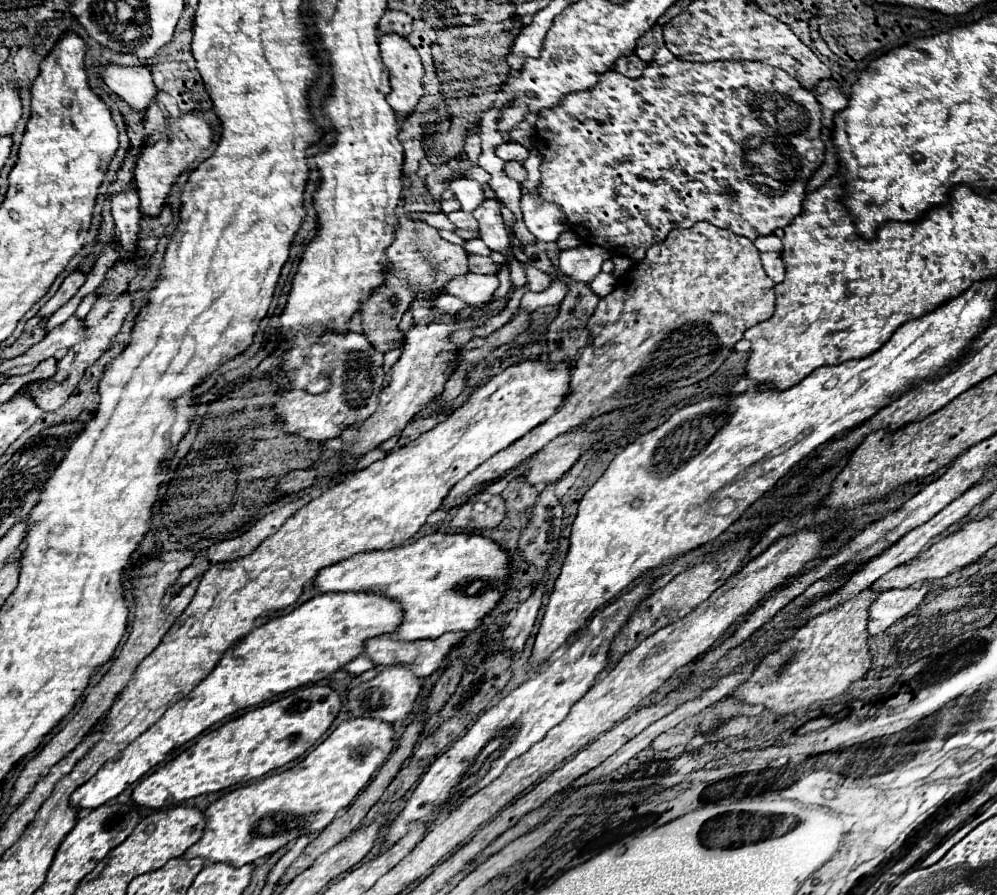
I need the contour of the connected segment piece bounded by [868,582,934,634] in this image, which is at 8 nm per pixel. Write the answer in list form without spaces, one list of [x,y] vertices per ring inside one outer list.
[[[924,582],[922,586],[912,586],[904,590],[888,590],[878,596],[878,600],[870,606],[870,618],[868,618],[868,634],[882,634],[888,626],[892,626],[896,620],[912,614],[912,610],[918,608],[918,604],[924,600],[928,590],[934,582]]]

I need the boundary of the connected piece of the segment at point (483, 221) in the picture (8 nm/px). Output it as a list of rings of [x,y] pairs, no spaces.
[[[484,200],[472,216],[478,220],[478,232],[490,250],[508,254],[508,234],[499,209],[499,200]]]

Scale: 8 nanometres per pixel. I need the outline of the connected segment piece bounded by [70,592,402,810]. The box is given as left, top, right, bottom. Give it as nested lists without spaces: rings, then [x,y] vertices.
[[[372,592],[316,594],[292,612],[270,618],[264,626],[252,630],[244,636],[244,640],[228,648],[214,670],[186,698],[168,708],[164,716],[136,742],[122,750],[118,758],[108,760],[86,784],[74,790],[70,796],[72,808],[92,810],[102,806],[160,764],[172,748],[190,742],[222,718],[238,710],[258,706],[286,690],[318,682],[340,670],[344,664],[360,656],[362,642],[366,638],[392,632],[400,620],[400,604]]]

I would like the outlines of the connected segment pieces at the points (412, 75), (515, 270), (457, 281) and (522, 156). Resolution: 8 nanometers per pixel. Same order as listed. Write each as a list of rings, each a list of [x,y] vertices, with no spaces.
[[[390,32],[380,36],[380,56],[390,72],[390,94],[386,96],[388,104],[396,112],[410,114],[424,94],[424,66],[418,50],[406,36],[396,36],[396,32]]]
[[[512,256],[512,262],[510,262],[510,280],[512,280],[512,286],[514,290],[520,290],[526,286],[526,276],[524,276],[524,270],[522,266],[518,264],[518,260]]]
[[[468,272],[464,276],[456,276],[446,284],[446,292],[464,300],[466,304],[484,304],[492,298],[492,294],[498,288],[496,276],[486,274],[475,274]]]
[[[506,142],[496,146],[496,156],[500,156],[502,160],[516,160],[522,164],[528,158],[528,150],[518,142]]]

